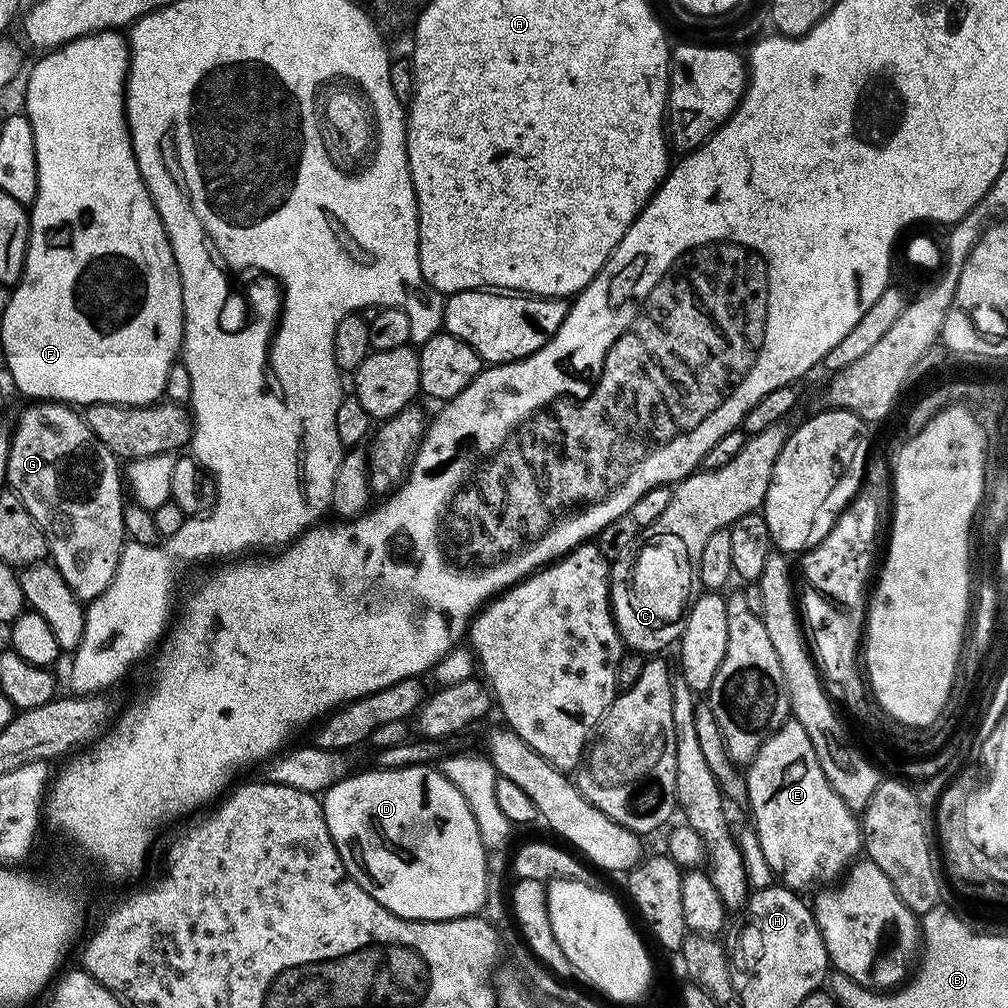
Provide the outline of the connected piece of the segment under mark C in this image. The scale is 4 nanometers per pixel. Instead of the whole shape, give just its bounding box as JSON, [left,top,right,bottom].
[610,423,789,654]

